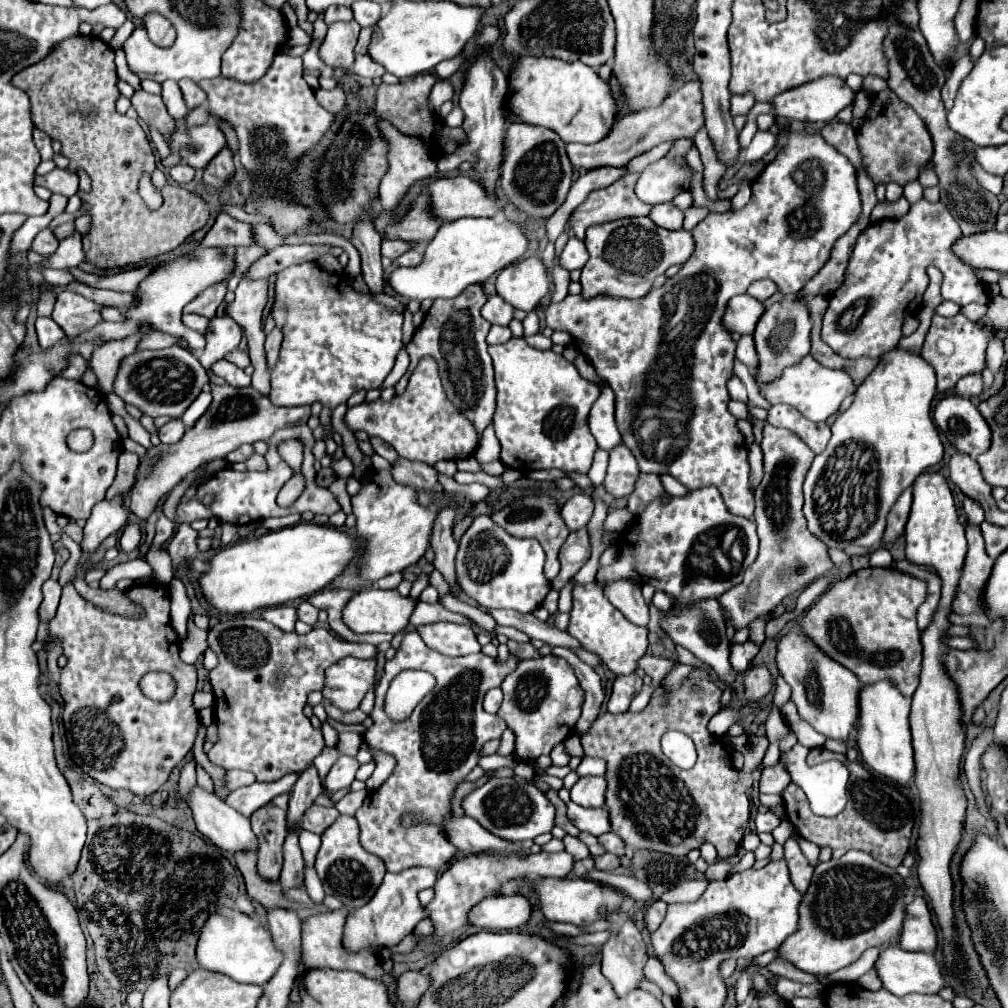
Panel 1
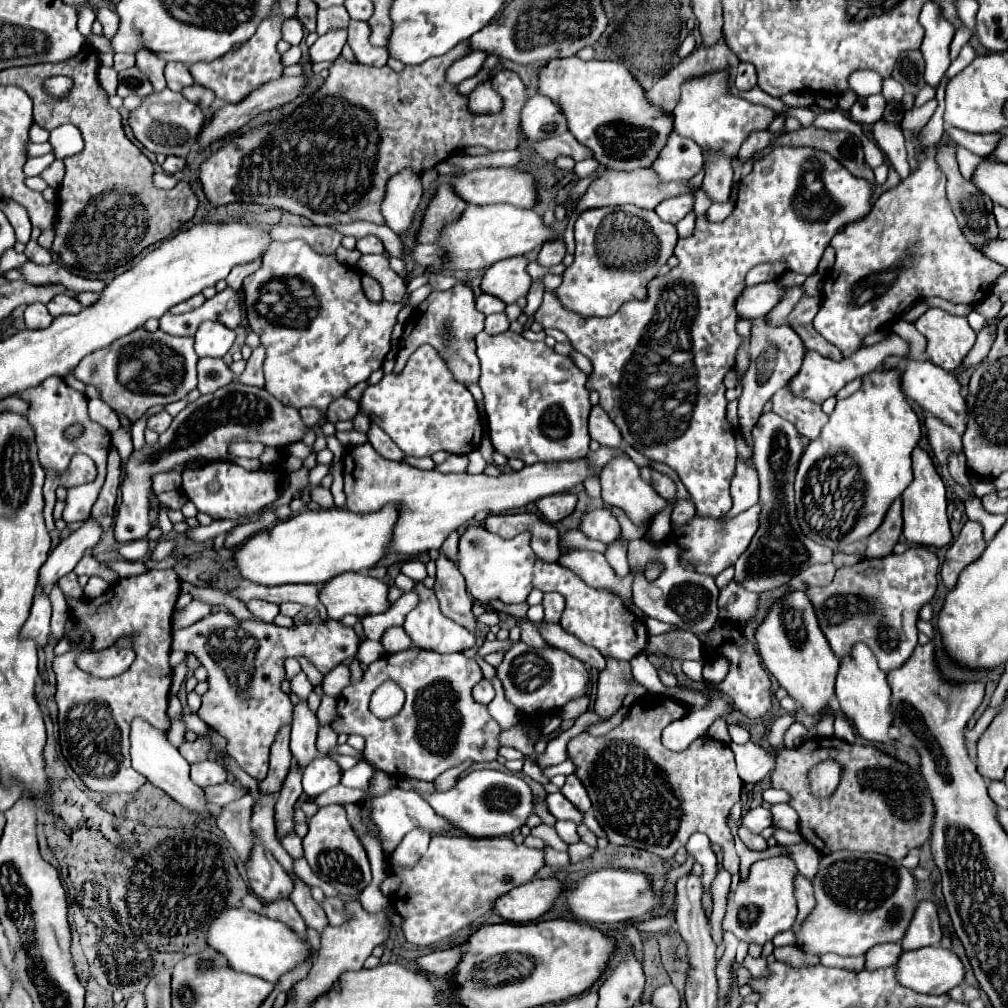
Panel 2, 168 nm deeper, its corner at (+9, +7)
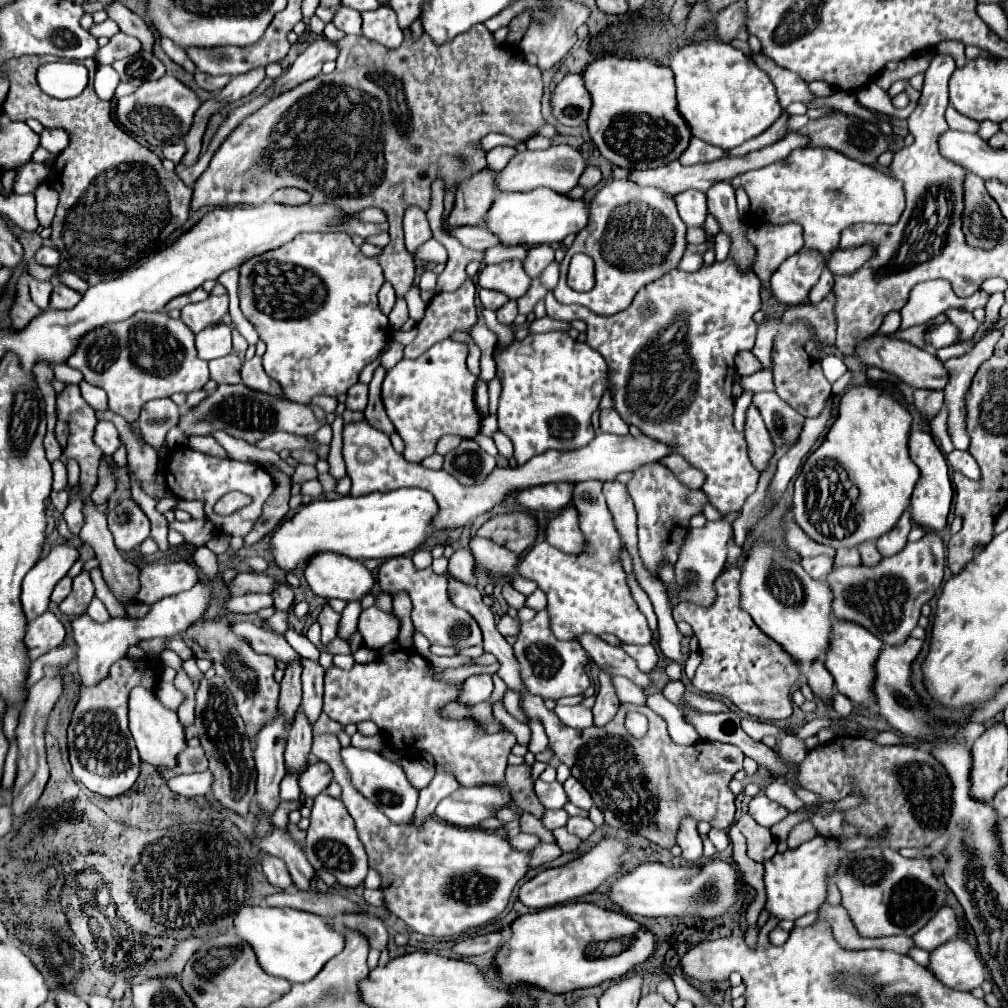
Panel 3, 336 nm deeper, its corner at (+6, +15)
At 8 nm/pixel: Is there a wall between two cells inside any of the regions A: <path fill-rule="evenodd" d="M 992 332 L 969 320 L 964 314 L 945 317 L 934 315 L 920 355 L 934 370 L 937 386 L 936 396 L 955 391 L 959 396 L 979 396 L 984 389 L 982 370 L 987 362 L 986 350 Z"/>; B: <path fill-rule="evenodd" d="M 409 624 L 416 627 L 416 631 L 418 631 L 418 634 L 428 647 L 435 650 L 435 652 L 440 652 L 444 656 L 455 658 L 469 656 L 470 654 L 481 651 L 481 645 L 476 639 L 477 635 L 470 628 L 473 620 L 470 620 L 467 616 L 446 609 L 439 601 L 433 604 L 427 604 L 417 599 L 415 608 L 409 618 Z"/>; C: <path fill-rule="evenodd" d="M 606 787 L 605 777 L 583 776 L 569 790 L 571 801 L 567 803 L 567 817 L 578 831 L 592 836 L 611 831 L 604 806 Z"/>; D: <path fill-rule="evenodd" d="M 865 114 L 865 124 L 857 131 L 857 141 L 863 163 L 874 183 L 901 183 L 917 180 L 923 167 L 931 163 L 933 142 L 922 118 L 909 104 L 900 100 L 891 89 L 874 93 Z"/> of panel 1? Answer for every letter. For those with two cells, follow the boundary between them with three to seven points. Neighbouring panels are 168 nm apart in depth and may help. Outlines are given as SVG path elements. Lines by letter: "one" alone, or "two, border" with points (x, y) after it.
A: two, border (980, 373), (975, 372), (964, 375), (955, 384), (954, 389)
B: two, border (416, 627), (424, 623), (440, 620), (457, 622), (469, 627)
C: two, border (571, 801), (584, 807), (603, 806)
D: one

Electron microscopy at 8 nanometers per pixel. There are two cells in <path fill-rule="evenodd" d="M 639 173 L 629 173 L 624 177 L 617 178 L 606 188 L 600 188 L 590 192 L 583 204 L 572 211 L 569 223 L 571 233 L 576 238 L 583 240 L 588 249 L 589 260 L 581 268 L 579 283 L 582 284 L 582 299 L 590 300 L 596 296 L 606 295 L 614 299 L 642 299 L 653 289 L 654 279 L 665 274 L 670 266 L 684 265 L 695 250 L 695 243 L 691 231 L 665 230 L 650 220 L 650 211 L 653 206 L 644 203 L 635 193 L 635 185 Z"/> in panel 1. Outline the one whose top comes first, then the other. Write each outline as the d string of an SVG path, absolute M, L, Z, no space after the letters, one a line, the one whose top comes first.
M629 173L624 177L617 178L606 188L600 188L590 192L588 198L583 204L572 211L569 223L571 224L571 233L576 235L579 240L585 239L585 233L589 226L606 222L613 222L623 218L631 217L649 217L653 206L644 203L635 193L635 185L639 178L639 173Z
M631 217L614 220L588 227L585 233L585 246L588 249L589 260L581 268L579 283L582 284L582 299L590 300L596 296L606 295L614 299L642 299L653 289L654 279L665 274L670 266L684 265L695 250L695 243L691 231L665 230L656 224L650 217Z

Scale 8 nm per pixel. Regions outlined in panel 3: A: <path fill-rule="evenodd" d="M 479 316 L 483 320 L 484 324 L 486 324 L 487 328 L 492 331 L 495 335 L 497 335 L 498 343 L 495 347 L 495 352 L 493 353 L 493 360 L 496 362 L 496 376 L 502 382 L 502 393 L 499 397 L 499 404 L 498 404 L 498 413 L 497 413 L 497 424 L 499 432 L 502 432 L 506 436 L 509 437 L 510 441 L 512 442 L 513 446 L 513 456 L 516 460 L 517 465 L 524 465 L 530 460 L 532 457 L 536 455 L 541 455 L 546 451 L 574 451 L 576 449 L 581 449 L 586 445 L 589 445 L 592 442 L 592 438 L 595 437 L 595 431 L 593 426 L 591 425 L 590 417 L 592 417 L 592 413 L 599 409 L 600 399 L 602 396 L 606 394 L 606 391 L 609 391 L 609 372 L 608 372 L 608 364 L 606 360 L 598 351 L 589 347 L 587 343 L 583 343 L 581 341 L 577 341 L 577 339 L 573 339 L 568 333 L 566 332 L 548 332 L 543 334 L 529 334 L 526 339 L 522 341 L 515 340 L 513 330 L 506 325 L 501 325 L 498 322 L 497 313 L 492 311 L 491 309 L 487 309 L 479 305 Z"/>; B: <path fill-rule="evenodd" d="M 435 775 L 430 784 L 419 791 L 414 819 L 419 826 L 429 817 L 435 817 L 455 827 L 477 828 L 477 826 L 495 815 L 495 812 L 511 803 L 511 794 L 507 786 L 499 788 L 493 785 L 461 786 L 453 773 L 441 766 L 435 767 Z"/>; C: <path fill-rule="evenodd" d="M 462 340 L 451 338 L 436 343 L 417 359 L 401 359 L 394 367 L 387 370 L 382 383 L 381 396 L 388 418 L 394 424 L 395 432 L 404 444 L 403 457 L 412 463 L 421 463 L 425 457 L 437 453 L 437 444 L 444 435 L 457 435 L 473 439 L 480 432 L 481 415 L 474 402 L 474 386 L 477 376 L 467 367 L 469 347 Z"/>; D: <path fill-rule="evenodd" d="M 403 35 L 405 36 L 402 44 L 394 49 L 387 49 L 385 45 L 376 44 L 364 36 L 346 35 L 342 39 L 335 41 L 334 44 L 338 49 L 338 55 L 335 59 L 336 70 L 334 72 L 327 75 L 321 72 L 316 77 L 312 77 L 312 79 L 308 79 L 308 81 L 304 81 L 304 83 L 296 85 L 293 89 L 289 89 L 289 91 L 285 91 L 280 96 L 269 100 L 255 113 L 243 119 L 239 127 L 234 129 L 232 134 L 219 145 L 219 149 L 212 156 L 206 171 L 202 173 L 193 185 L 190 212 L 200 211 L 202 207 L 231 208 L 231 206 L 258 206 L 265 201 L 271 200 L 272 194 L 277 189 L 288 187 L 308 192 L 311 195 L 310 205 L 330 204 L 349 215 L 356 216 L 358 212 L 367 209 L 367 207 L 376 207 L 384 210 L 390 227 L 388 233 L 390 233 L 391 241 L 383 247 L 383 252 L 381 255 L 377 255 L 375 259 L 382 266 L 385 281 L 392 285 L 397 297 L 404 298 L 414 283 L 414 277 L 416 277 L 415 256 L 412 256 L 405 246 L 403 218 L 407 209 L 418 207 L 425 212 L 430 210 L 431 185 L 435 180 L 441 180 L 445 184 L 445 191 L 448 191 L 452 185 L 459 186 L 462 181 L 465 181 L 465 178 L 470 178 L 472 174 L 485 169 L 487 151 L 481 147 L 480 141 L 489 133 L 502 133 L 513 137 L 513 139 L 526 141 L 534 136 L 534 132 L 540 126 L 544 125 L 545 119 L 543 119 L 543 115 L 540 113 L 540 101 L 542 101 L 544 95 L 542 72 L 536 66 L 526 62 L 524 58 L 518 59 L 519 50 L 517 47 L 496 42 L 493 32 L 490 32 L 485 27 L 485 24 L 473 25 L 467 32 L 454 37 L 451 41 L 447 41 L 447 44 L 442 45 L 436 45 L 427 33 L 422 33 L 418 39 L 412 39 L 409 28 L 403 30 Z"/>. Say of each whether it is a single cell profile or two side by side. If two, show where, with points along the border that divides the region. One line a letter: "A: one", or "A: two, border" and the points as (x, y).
A: one
B: two, border (460, 786), (435, 807), (433, 810), (434, 816)
C: one
D: one

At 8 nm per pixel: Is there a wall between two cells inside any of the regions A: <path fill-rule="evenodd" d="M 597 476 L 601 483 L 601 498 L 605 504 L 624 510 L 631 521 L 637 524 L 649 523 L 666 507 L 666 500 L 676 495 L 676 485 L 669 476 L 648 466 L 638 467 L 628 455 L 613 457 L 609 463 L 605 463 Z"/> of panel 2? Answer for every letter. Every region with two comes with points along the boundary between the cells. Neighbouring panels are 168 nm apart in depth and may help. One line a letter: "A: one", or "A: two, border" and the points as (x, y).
A: two, border (640, 468), (639, 475), (658, 494), (666, 499)

